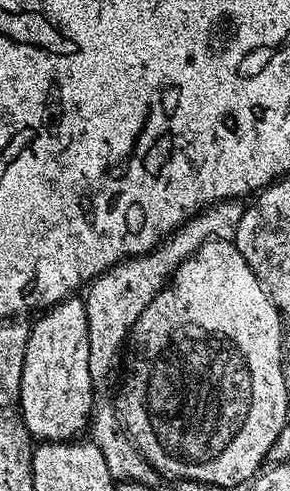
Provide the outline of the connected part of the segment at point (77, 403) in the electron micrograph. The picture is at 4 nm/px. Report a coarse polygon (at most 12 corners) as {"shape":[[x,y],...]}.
{"shape":[[80,297],[29,327],[19,413],[37,440],[93,416]]}

